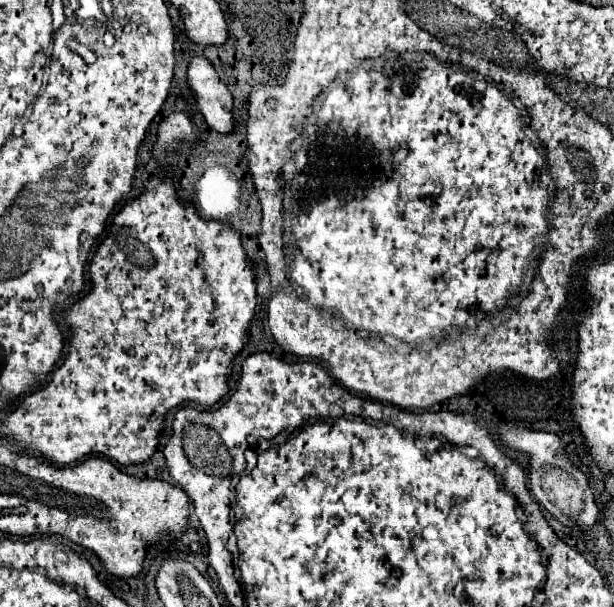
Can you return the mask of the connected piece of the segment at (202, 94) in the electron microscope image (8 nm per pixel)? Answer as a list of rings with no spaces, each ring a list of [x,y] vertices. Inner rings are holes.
[[[200,54],[188,64],[188,86],[206,124],[216,132],[232,132],[232,94],[216,76],[214,66]]]

